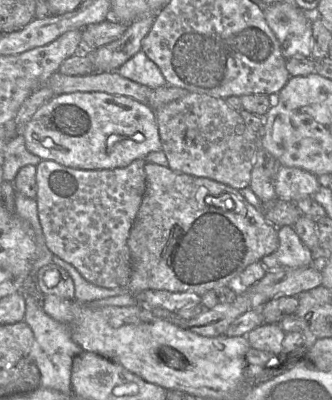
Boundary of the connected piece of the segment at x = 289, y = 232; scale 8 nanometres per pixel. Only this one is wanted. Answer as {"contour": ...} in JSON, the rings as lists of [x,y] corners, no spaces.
{"contour":[[[292,226],[277,227],[279,246],[275,252],[262,258],[267,270],[300,268],[311,265],[312,251],[301,241]]]}

